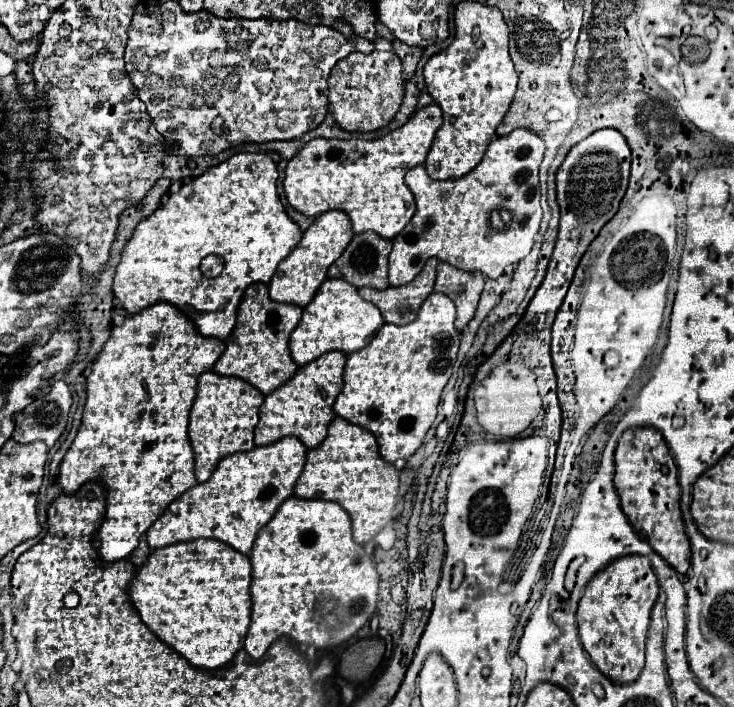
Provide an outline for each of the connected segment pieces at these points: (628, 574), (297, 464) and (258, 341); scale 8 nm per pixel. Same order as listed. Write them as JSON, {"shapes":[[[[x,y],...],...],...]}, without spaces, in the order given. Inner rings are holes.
{"shapes":[[[[622,556],[602,568],[586,586],[578,606],[578,630],[584,650],[598,670],[614,682],[634,682],[644,668],[644,640],[650,610],[660,594],[652,564],[646,556]]],[[[284,436],[268,446],[256,446],[250,452],[224,456],[206,482],[180,494],[148,528],[146,540],[150,548],[162,548],[194,538],[216,538],[234,550],[248,554],[258,530],[268,524],[278,506],[292,496],[304,462],[306,446],[294,436]]],[[[250,284],[238,306],[236,326],[226,340],[226,350],[214,364],[214,372],[220,376],[242,378],[262,394],[270,394],[298,370],[288,352],[288,336],[298,326],[300,316],[302,308],[270,300],[266,284]]]]}

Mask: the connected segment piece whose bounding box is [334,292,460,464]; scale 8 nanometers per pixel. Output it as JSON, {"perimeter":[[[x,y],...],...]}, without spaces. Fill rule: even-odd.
{"perimeter":[[[432,292],[422,304],[414,322],[406,326],[384,324],[370,340],[370,344],[346,356],[348,360],[344,368],[344,386],[334,402],[334,412],[346,418],[350,424],[358,424],[370,430],[376,436],[380,456],[390,464],[394,464],[398,458],[410,458],[422,446],[422,440],[436,418],[440,394],[452,374],[452,364],[456,362],[460,344],[460,332],[454,328],[454,318],[454,302],[446,294]]]}

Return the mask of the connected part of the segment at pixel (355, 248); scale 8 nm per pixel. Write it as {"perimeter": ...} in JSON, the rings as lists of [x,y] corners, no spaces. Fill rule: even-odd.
{"perimeter":[[[376,232],[354,234],[342,256],[330,266],[328,278],[344,278],[356,288],[388,288],[388,254],[392,242]]]}

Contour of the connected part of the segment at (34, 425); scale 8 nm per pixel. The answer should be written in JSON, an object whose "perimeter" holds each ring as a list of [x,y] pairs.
{"perimeter":[[[50,380],[50,390],[44,396],[36,396],[22,412],[18,412],[14,416],[16,428],[14,428],[12,440],[16,440],[18,444],[42,440],[48,446],[54,446],[54,442],[60,438],[60,434],[66,428],[70,406],[72,406],[72,396],[70,396],[70,390],[68,390],[66,382],[64,380]]]}

